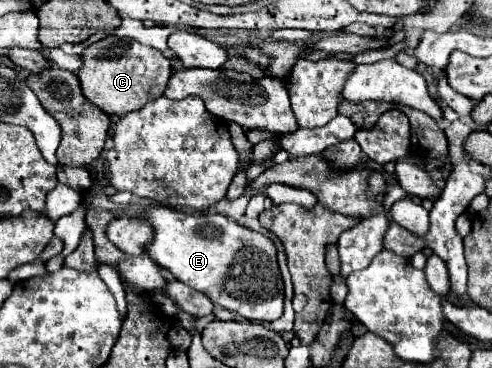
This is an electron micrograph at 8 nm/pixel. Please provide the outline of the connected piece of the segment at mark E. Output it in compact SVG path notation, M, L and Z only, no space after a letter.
M129 203L125 209L115 211L115 215L117 217L127 215L131 219L149 223L153 227L153 241L149 241L145 245L145 253L157 265L167 269L175 279L205 293L215 305L221 305L223 309L239 313L245 319L279 319L281 317L281 313L283 313L283 279L281 279L281 273L277 267L275 245L263 233L241 227L223 215L207 215L207 213L189 215L189 213L175 211L175 209L157 205L157 203L149 203L149 205Z

